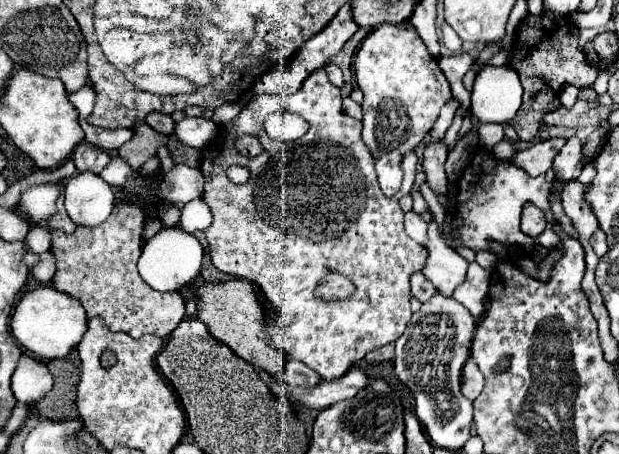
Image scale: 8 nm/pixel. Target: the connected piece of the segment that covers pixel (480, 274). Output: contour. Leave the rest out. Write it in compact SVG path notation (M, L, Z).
M476 261L469 263L466 278L453 292L453 298L463 304L476 319L487 311L487 291L491 284L491 272Z

